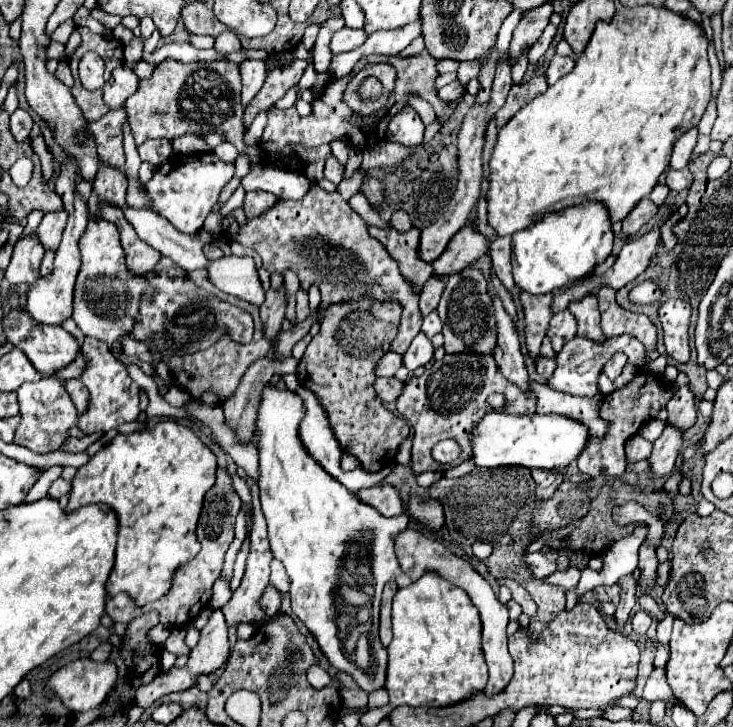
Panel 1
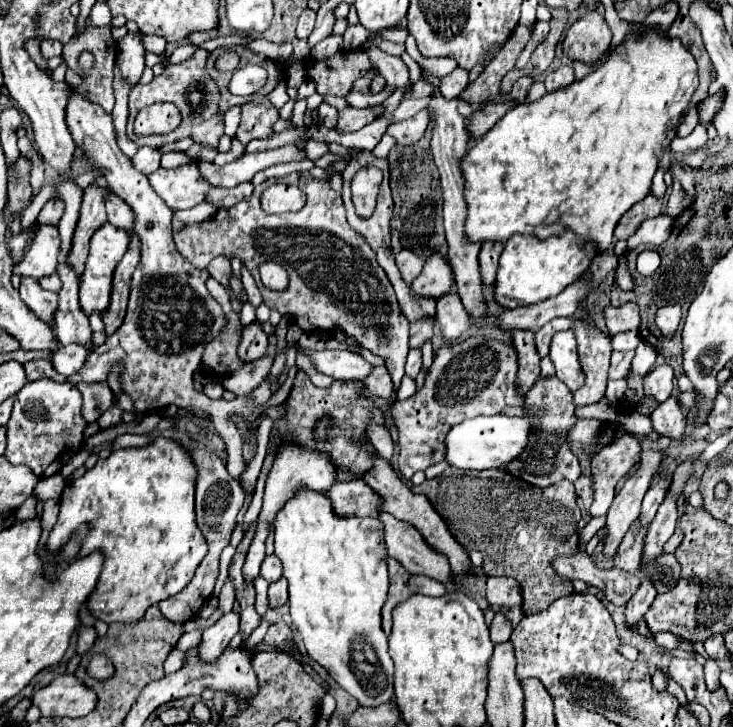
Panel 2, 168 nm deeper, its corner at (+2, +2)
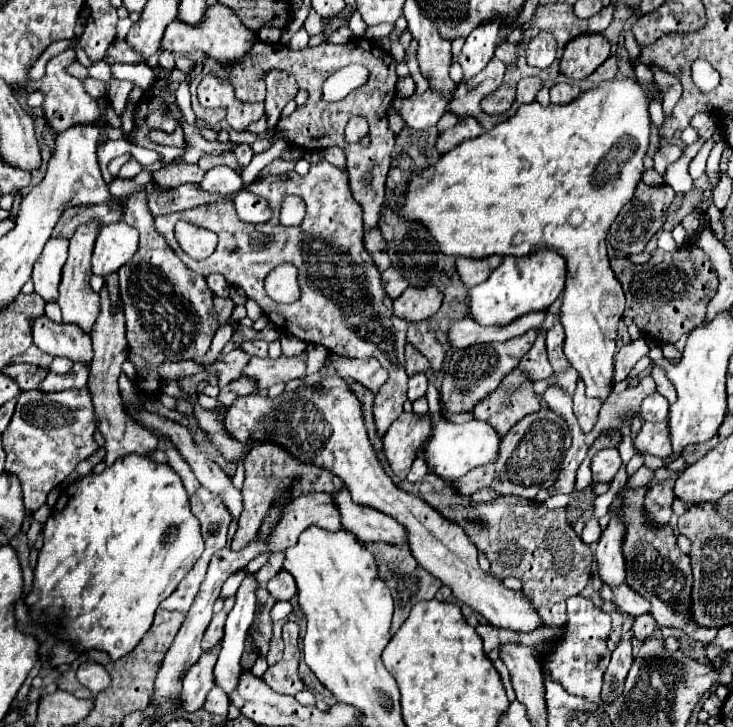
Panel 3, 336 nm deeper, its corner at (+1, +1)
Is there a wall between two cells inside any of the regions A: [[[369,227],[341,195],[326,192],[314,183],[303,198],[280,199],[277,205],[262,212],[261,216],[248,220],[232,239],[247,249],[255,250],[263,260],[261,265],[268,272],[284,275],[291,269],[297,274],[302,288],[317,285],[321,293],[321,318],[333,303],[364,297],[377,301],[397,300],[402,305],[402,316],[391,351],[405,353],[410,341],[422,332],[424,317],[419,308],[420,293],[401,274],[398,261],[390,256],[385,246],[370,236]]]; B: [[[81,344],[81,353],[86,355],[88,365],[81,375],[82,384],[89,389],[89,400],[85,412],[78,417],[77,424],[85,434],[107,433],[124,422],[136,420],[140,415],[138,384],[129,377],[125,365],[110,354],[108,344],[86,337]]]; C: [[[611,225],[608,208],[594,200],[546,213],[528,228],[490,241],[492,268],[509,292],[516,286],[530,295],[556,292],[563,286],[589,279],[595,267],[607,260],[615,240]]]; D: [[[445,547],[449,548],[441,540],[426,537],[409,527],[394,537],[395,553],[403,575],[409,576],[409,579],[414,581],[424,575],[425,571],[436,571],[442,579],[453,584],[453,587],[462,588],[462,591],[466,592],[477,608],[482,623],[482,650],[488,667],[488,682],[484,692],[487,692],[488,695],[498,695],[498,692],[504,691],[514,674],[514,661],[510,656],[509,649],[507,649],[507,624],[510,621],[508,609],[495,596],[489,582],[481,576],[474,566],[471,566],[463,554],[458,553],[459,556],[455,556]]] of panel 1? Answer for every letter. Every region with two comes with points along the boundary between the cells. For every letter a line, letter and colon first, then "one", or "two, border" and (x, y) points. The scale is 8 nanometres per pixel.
A: one
B: one
C: two, border (512, 236), (511, 273), (516, 285)
D: one

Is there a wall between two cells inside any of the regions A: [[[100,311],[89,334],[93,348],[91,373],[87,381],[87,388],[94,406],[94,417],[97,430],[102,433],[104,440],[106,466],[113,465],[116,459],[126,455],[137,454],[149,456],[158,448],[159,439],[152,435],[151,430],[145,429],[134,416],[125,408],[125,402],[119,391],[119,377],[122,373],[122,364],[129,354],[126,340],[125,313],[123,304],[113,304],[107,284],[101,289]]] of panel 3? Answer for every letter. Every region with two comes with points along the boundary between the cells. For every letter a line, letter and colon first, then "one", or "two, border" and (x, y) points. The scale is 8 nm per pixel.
A: one

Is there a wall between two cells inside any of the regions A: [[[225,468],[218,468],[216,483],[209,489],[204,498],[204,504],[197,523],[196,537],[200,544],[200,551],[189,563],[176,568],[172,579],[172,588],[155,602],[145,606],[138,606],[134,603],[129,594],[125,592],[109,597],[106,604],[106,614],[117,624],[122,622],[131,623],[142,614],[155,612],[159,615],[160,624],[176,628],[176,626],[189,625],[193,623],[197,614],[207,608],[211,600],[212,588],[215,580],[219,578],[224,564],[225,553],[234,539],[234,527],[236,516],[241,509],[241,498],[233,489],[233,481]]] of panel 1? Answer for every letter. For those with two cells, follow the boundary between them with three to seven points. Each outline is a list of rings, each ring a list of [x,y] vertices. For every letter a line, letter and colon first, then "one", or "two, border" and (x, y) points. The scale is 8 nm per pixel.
A: one

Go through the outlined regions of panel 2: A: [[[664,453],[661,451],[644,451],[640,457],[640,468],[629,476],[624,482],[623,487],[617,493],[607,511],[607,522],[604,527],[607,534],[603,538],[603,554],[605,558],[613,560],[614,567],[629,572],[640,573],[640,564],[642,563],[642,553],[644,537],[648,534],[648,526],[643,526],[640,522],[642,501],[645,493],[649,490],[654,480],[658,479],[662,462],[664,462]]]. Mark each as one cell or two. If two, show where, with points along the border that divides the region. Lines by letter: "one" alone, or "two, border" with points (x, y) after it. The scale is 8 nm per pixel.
A: two, border (638, 519), (624, 534), (613, 561)

